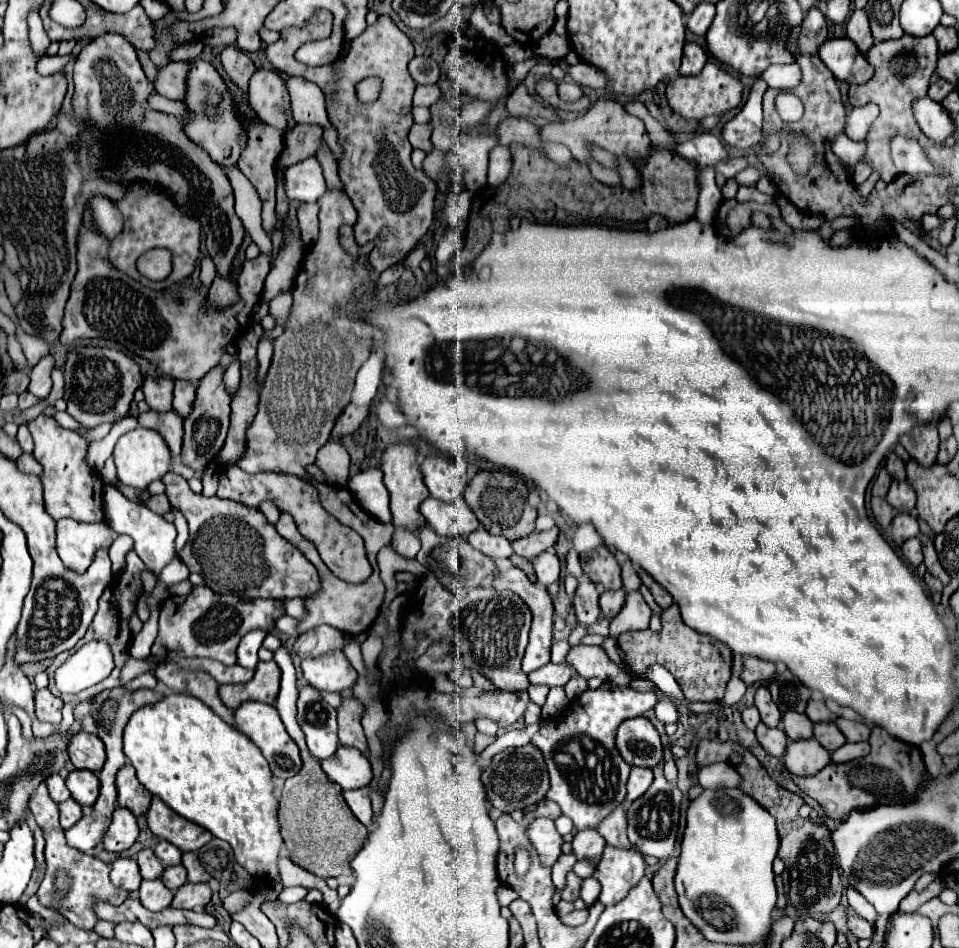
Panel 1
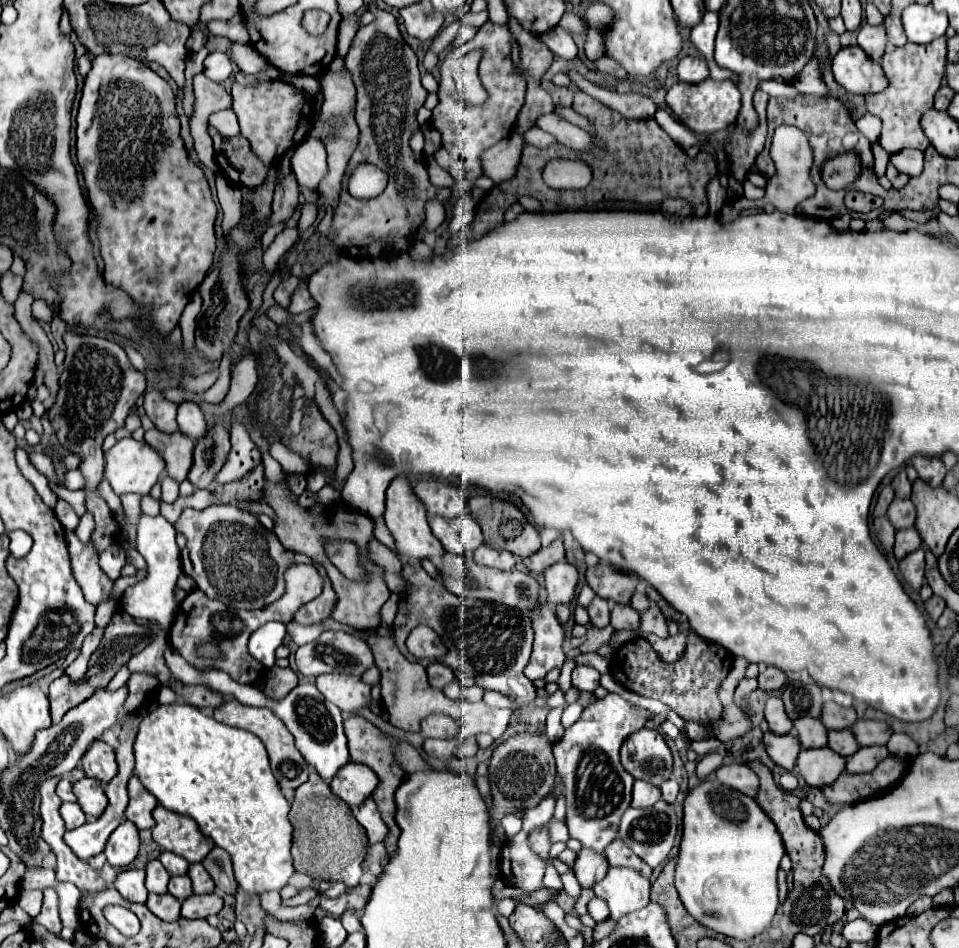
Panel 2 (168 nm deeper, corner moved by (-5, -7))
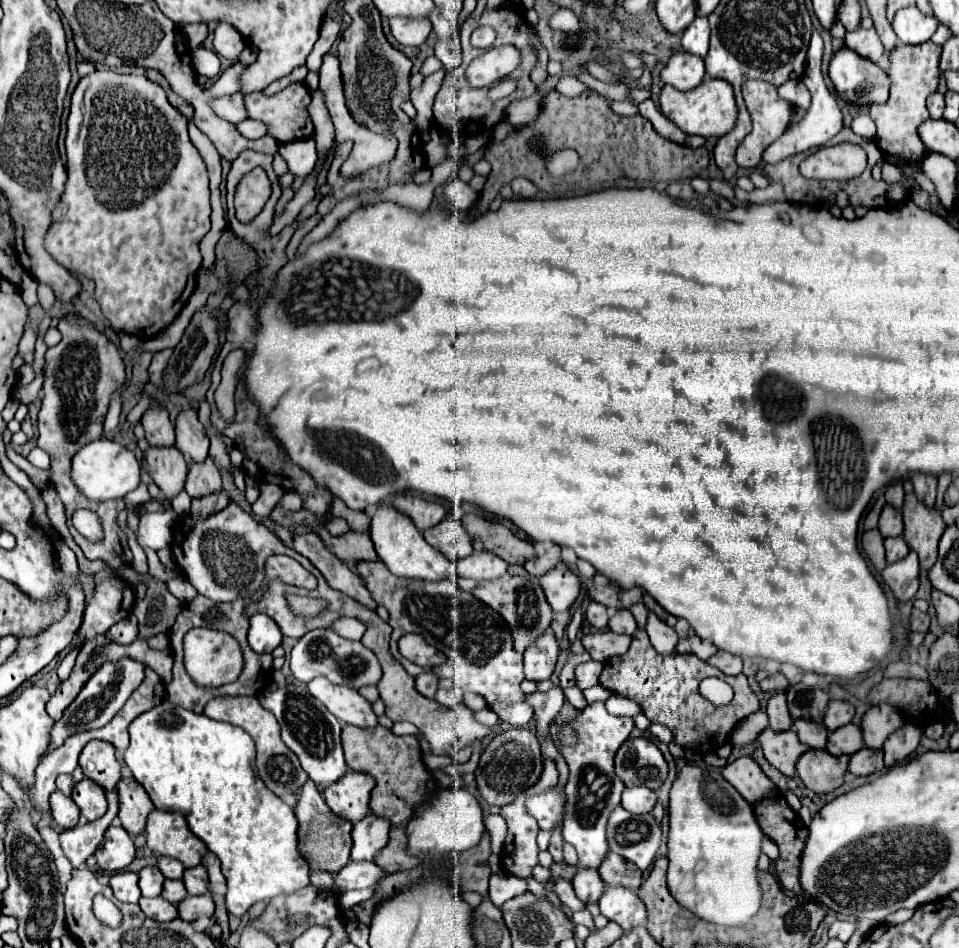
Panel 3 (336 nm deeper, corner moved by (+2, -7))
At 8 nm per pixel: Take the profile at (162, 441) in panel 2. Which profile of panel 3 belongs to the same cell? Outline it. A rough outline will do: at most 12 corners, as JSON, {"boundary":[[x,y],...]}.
{"boundary":[[176,447],[144,453],[148,475],[174,499],[184,489],[188,467]]}

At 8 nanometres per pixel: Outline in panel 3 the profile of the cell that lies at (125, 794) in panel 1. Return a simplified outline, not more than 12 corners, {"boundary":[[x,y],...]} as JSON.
{"boundary":[[122,779],[118,819],[130,835],[140,835],[154,809],[144,787]]}

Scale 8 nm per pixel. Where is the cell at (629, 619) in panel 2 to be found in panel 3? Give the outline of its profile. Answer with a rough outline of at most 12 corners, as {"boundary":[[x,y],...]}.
{"boundary":[[612,611],[608,629],[634,635],[636,621],[630,611]]}

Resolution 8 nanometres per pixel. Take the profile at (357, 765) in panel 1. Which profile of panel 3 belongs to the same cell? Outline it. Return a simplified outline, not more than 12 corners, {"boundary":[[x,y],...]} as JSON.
{"boundary":[[348,771],[326,787],[336,817],[356,823],[370,813],[374,777]]}

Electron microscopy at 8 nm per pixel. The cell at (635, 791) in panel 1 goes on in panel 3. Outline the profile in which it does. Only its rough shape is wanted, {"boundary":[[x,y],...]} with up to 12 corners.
{"boundary":[[642,787],[624,789],[622,807],[634,815],[650,813],[656,793]]}

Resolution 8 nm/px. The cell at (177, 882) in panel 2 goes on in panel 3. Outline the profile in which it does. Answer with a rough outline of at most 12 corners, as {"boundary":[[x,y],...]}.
{"boundary":[[164,881],[162,897],[178,905],[186,897],[182,881]]}

